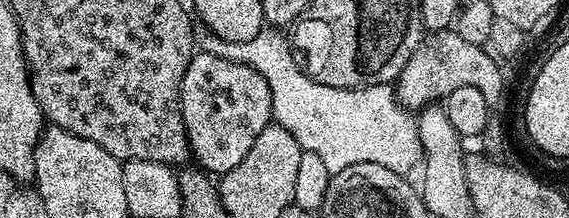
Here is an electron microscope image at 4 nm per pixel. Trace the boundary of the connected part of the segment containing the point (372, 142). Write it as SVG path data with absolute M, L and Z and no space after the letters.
M264 28L259 34L252 36L252 40L233 43L232 50L235 62L250 66L256 72L260 72L264 80L268 80L268 88L272 92L273 121L288 128L288 132L296 136L303 151L320 156L330 175L348 168L348 164L367 162L384 164L384 168L392 168L392 172L406 176L411 173L409 170L414 165L417 167L423 161L418 119L399 102L393 85L362 86L359 90L341 90L314 82L299 66L298 59L294 57L288 45L287 35L278 28Z

